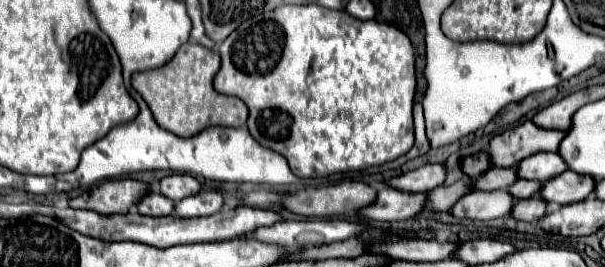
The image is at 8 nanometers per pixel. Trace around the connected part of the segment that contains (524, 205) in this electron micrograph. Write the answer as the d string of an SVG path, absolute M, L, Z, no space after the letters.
M527 198L527 200L519 200L513 206L511 216L523 222L537 222L541 218L545 218L547 214L547 202L543 198Z

